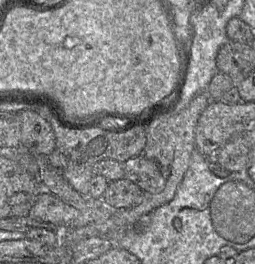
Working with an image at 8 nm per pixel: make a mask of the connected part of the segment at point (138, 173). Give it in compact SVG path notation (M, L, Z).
M144 155L132 157L123 163L125 178L138 185L143 192L158 193L165 186L157 163Z

